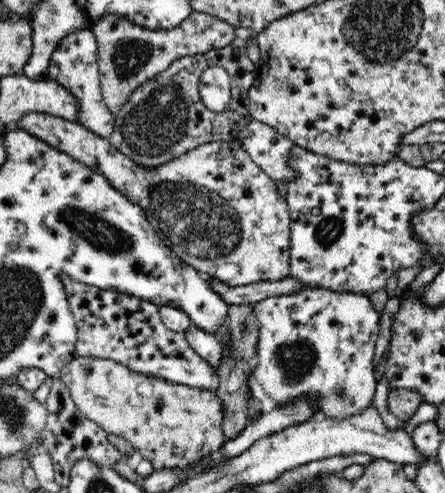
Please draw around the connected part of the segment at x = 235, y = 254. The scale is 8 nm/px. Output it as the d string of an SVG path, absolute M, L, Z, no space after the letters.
M31 113L22 121L11 125L22 128L46 141L58 150L100 173L132 204L138 204L146 213L148 222L164 244L185 263L198 272L205 273L232 288L263 280L279 279L291 274L291 216L288 201L278 193L278 185L246 152L238 138L231 141L212 141L201 144L182 156L155 167L139 165L120 150L114 148L108 138L85 128L82 123L47 114Z

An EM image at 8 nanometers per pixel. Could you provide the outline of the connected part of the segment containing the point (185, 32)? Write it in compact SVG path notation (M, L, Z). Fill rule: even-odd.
M193 10L176 28L150 29L132 23L126 16L106 12L94 23L99 47L98 64L102 96L115 115L131 92L151 76L168 68L178 57L204 54L208 50L224 48L234 42L237 28L214 16Z

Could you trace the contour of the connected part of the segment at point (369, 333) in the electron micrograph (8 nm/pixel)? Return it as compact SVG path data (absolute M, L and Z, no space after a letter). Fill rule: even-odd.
M308 288L286 296L270 296L254 303L254 312L260 321L260 338L256 346L257 364L253 376L276 404L312 393L314 397L320 397L320 402L316 404L317 417L344 418L372 403L376 384L372 355L378 342L380 321L370 302L368 297L359 293Z

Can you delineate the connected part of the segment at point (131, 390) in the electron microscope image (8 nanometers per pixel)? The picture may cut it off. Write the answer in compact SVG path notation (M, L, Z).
M74 356L68 361L57 373L57 378L66 385L76 408L80 409L88 420L96 422L106 432L119 434L131 442L134 450L139 450L142 457L154 464L155 471L164 468L188 468L188 465L204 460L203 456L215 451L226 439L223 433L223 405L216 391L172 384L155 376L132 372L108 359L83 356Z

